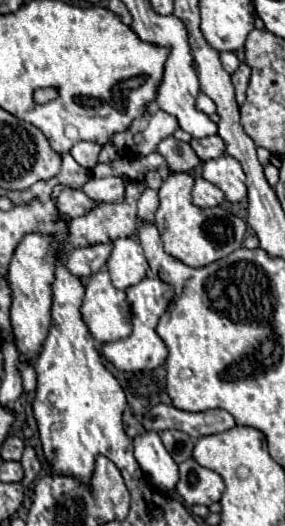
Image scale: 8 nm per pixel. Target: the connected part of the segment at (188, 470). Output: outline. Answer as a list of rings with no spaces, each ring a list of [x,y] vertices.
[[[188,459],[178,465],[178,485],[176,493],[184,499],[186,507],[192,505],[210,505],[214,501],[220,501],[224,491],[224,481],[218,473],[200,467],[194,459]]]

